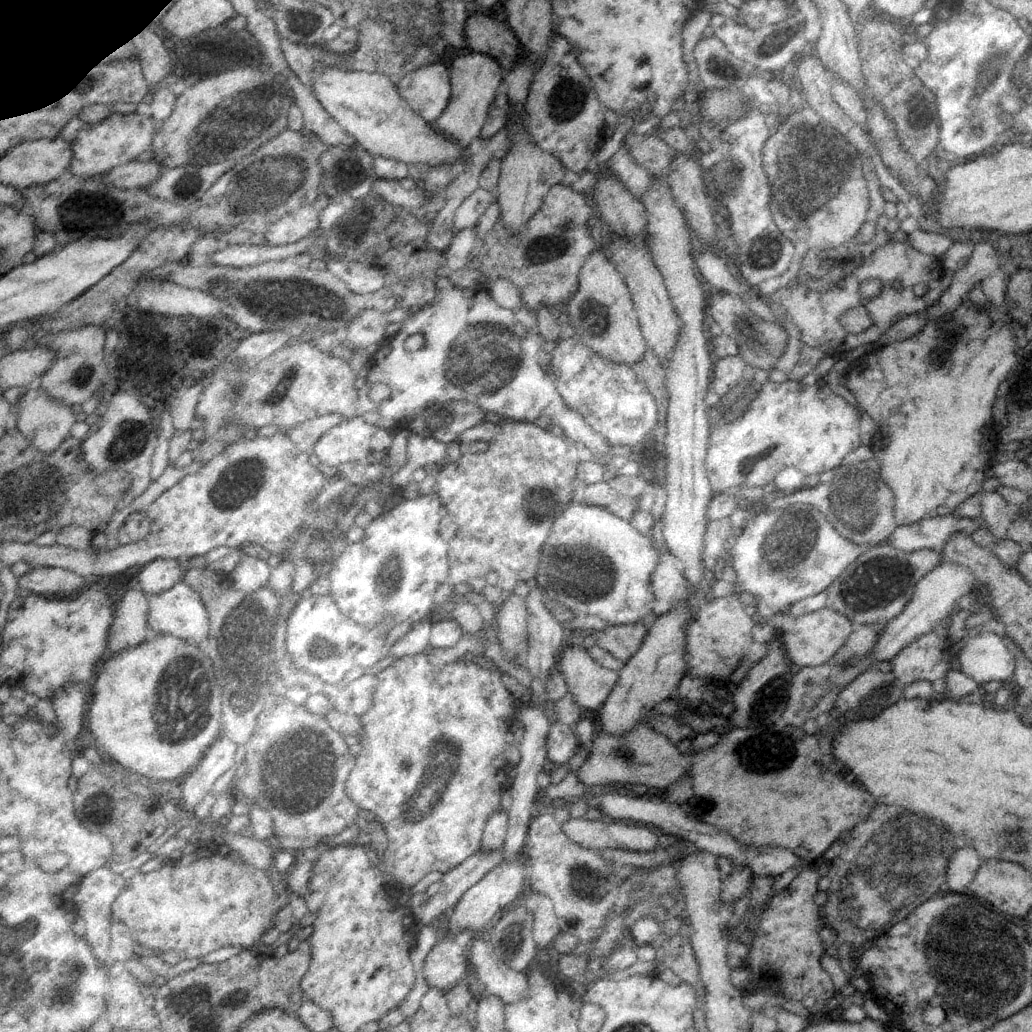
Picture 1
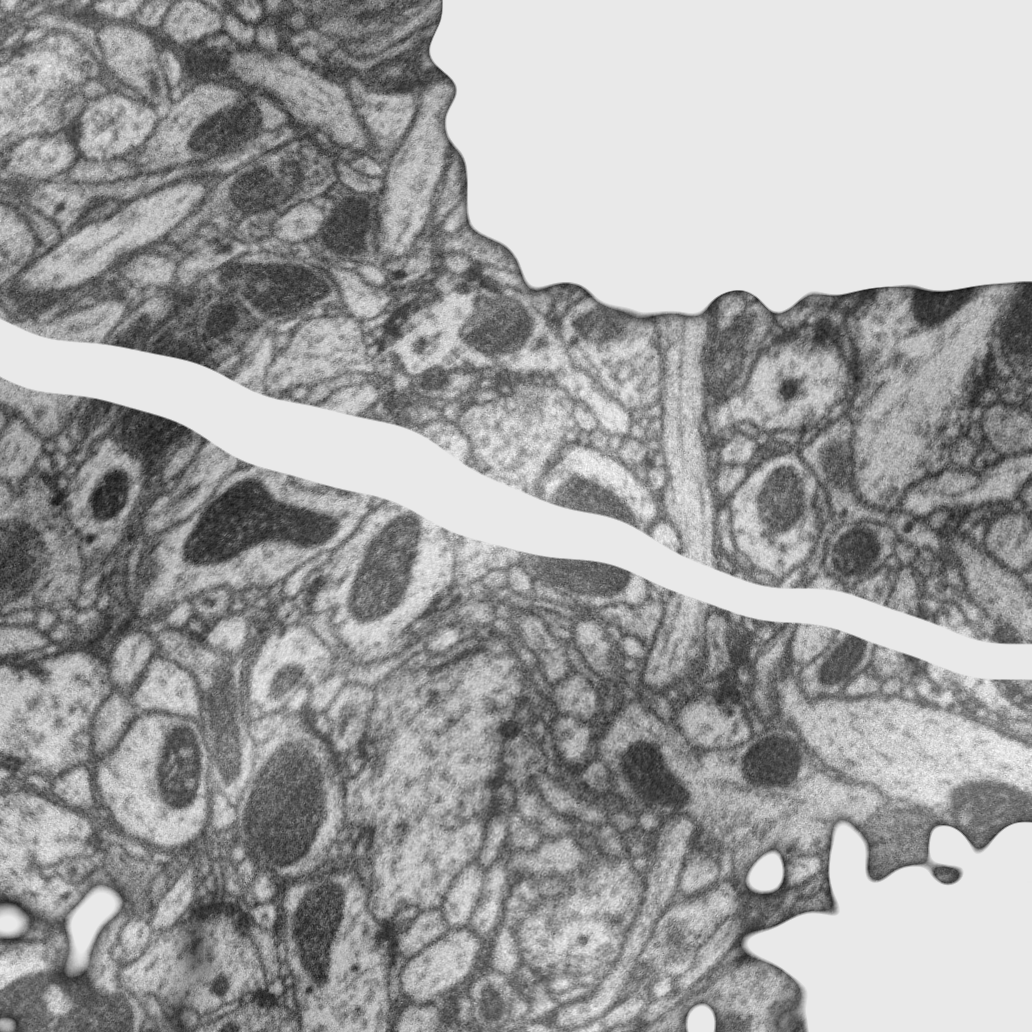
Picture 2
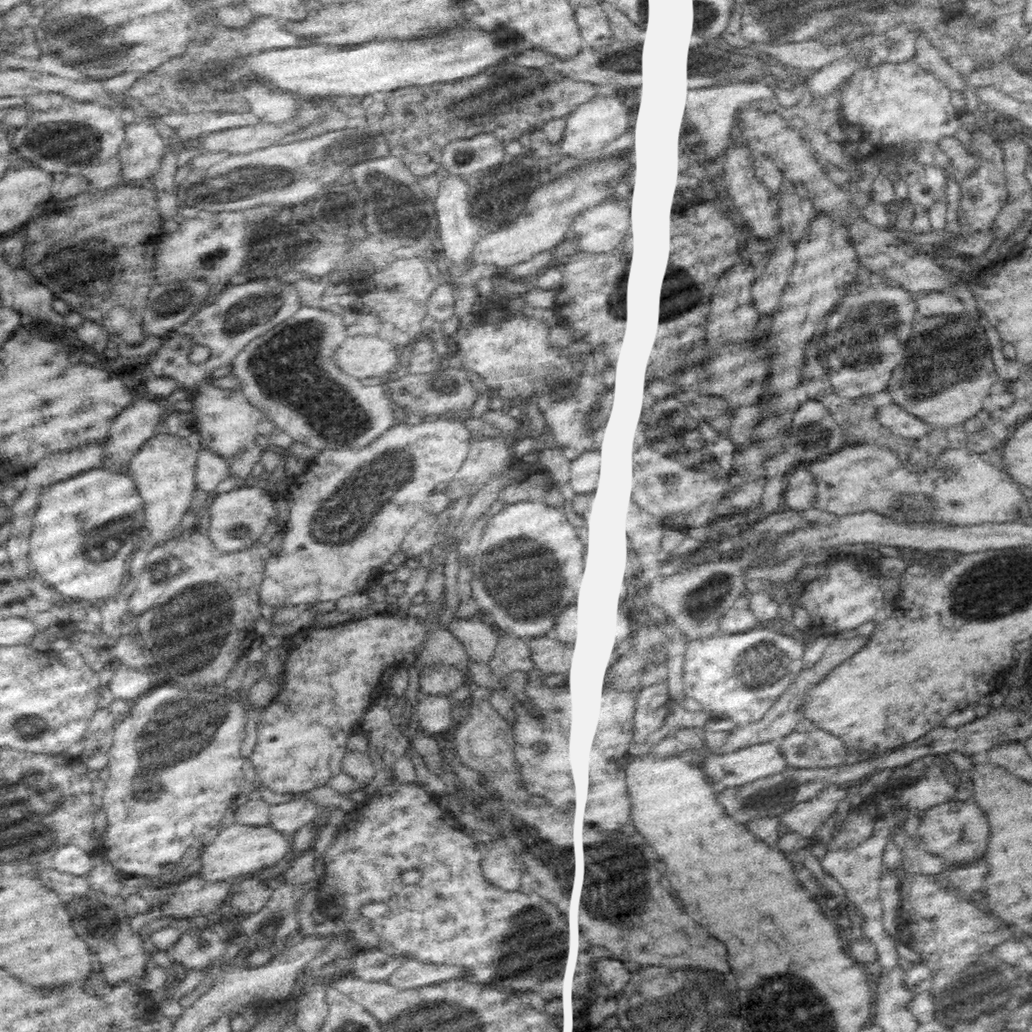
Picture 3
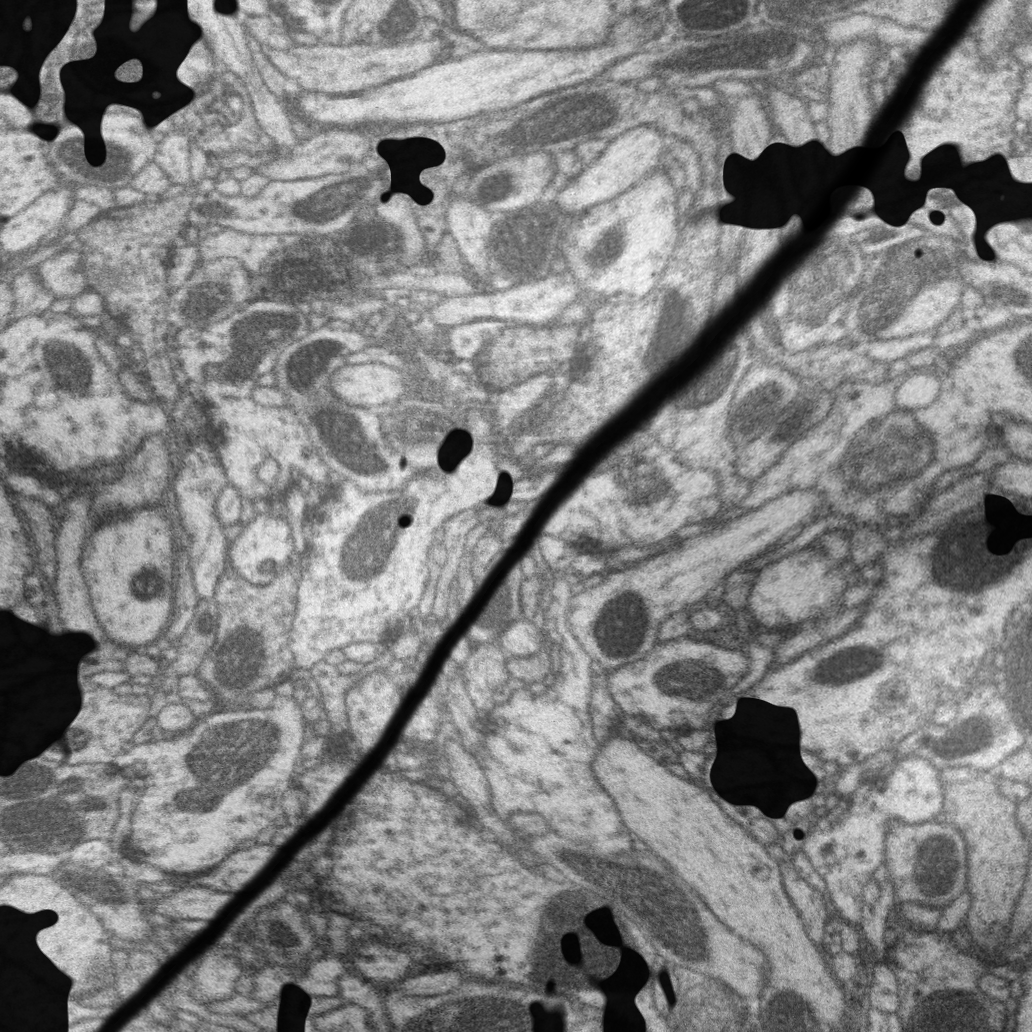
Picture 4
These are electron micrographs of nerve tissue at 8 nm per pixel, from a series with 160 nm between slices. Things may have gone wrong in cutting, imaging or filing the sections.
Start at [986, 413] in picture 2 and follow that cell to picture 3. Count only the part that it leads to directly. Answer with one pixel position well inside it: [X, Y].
[1014, 757]

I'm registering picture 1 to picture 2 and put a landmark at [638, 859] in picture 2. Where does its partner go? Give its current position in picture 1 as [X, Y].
[632, 826]

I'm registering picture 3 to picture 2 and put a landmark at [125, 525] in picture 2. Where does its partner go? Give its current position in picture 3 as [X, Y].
[203, 295]

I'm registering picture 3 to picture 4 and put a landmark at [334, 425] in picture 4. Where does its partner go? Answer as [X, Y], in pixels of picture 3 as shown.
[311, 403]

